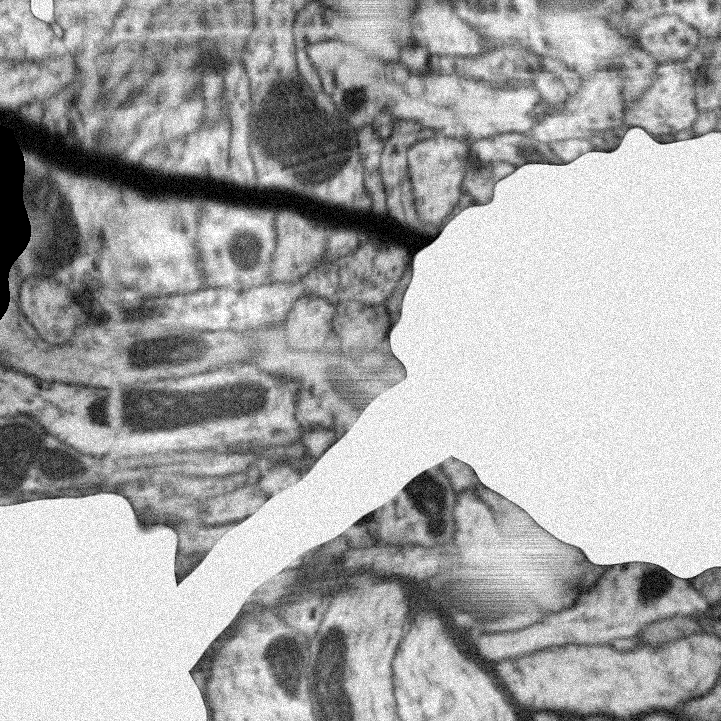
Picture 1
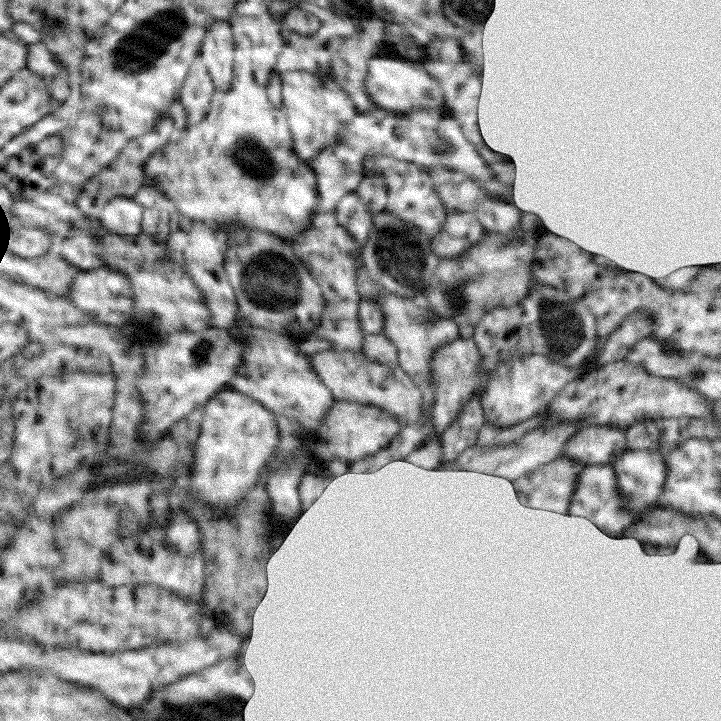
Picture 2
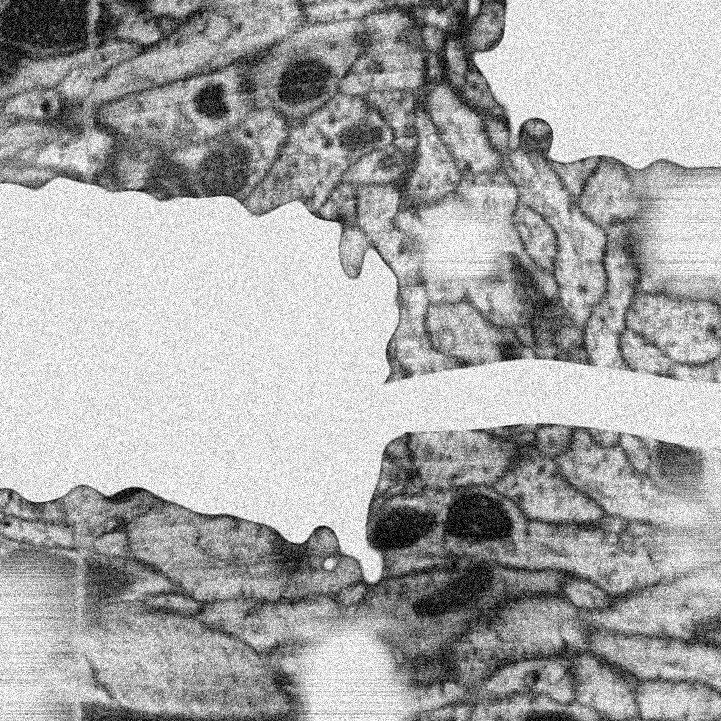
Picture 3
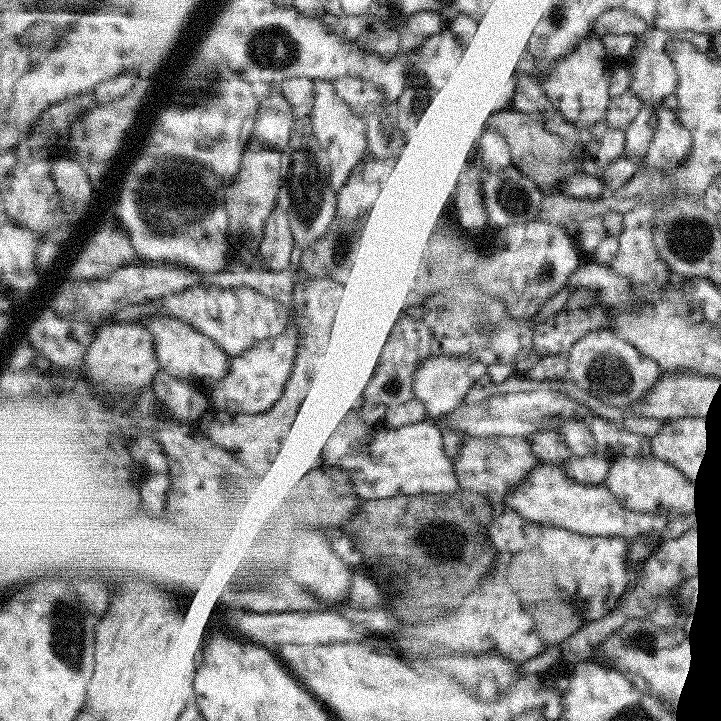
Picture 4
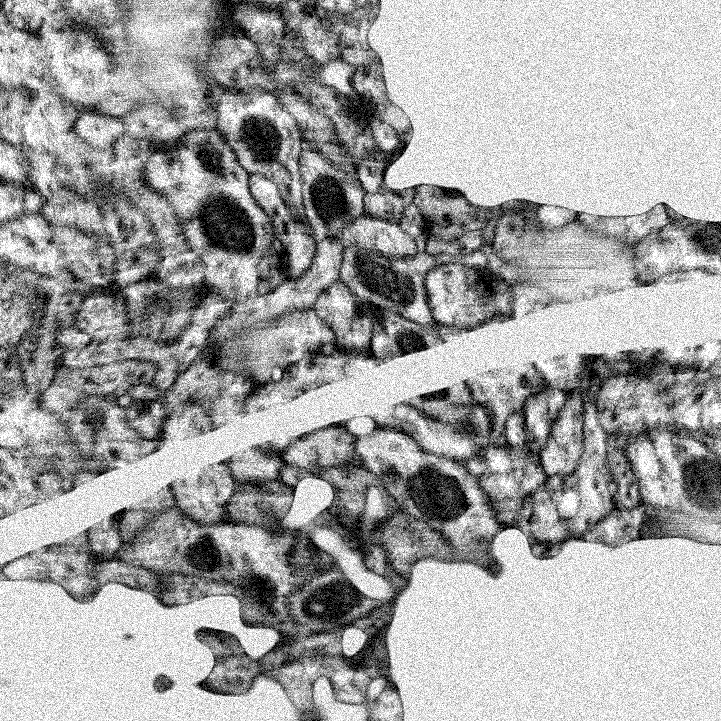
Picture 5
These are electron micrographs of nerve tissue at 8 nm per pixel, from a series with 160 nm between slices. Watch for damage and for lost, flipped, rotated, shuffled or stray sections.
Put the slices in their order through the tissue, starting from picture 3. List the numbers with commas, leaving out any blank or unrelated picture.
3, 5, 2, 4, 1

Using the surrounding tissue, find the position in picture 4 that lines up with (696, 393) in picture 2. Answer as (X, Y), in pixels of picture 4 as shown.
(627, 410)

